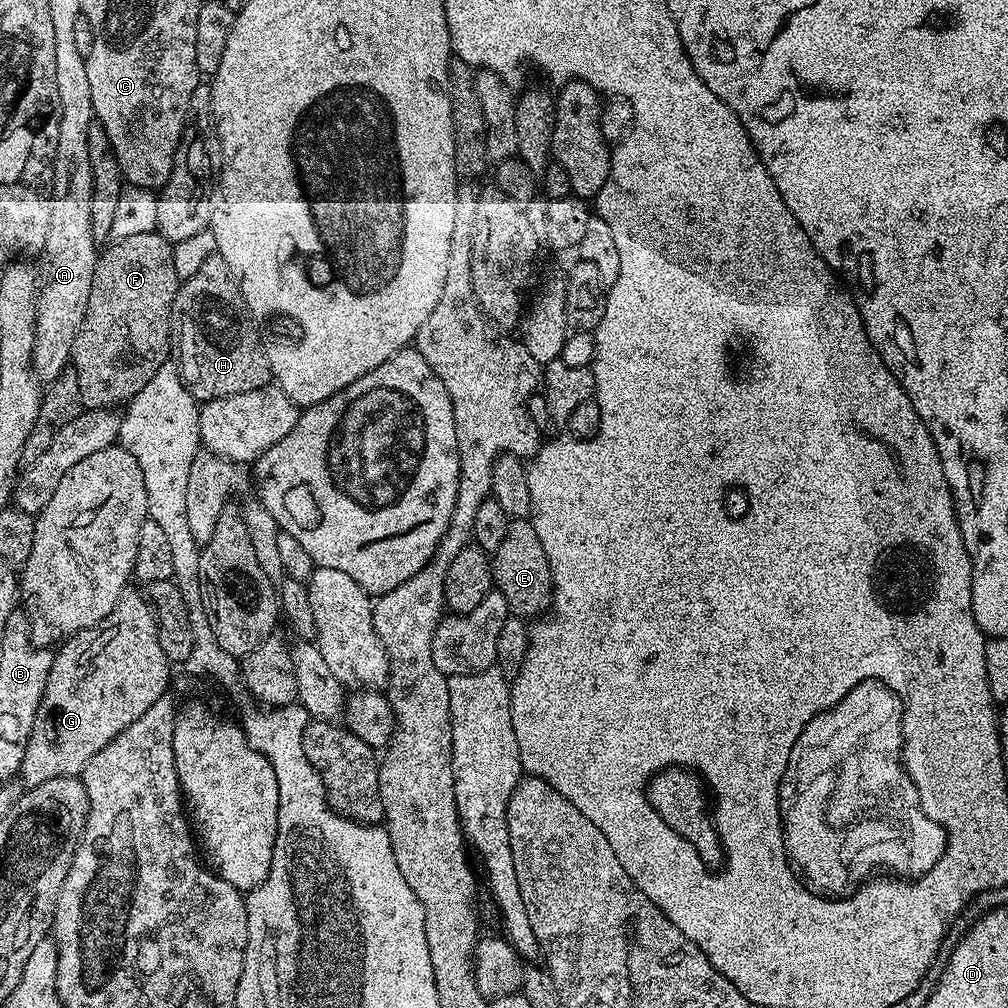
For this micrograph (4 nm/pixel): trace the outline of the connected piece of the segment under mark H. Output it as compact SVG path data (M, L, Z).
M219 254L206 258L194 278L183 281L176 291L174 305L174 348L180 351L178 367L184 384L197 402L242 394L244 391L258 390L273 383L270 362L264 353L260 338L260 329L248 313L246 302L242 298L240 283L232 277L230 266Z

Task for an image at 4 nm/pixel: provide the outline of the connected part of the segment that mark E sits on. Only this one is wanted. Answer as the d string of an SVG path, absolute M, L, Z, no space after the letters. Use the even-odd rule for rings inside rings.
M531 519L512 520L509 523L506 538L502 538L498 550L491 553L490 567L495 591L506 598L506 606L513 617L539 618L551 609L552 571Z

